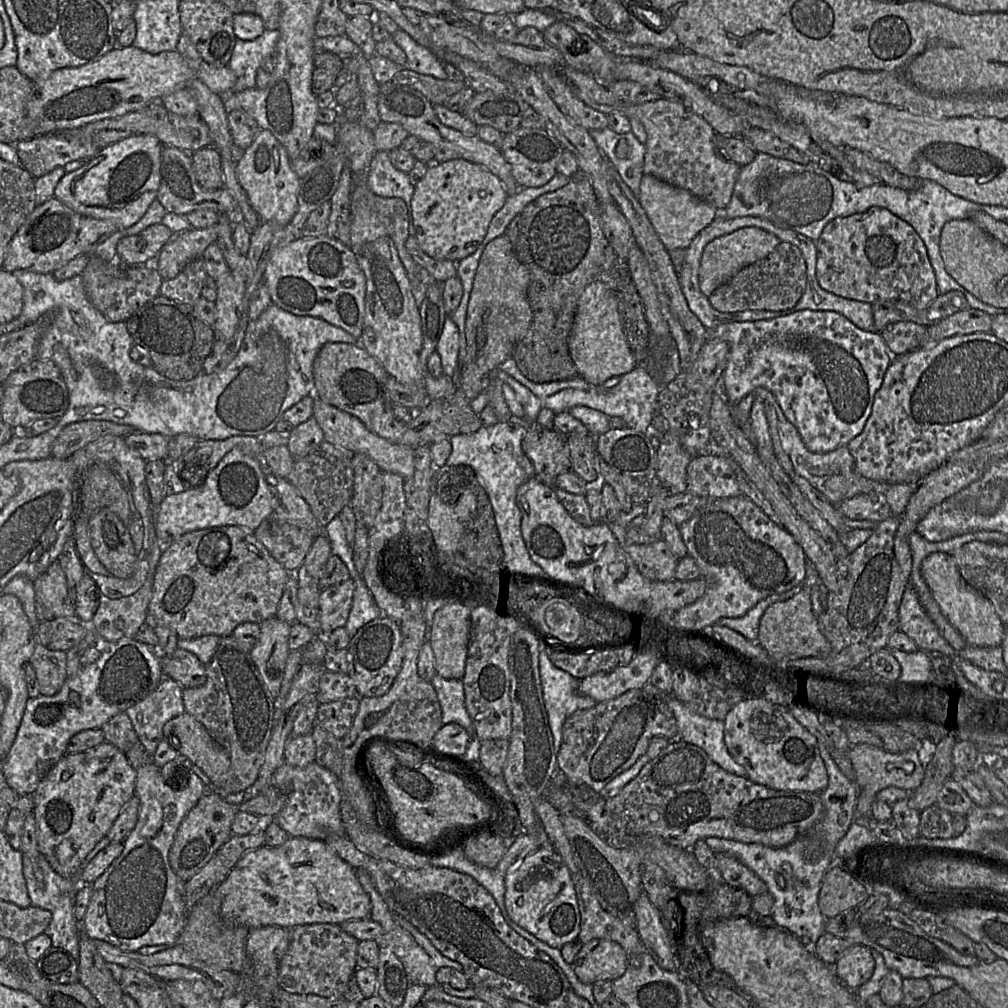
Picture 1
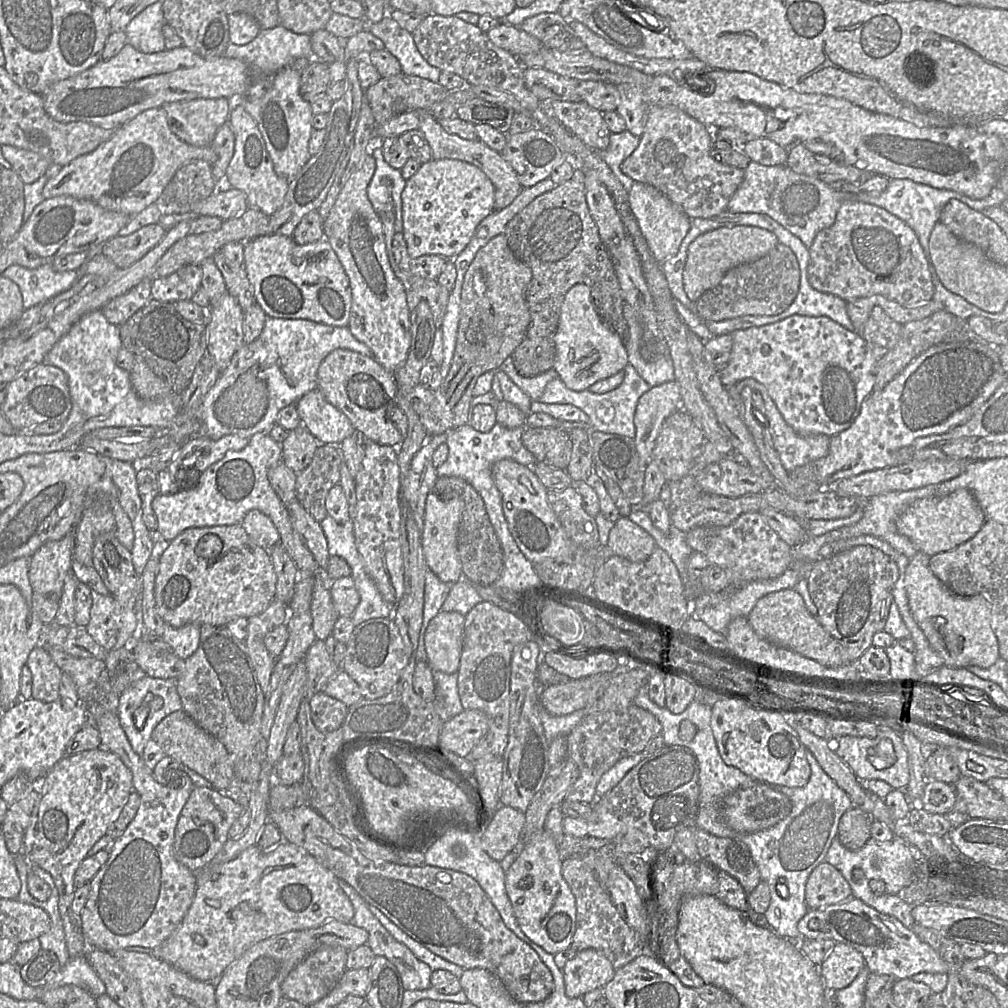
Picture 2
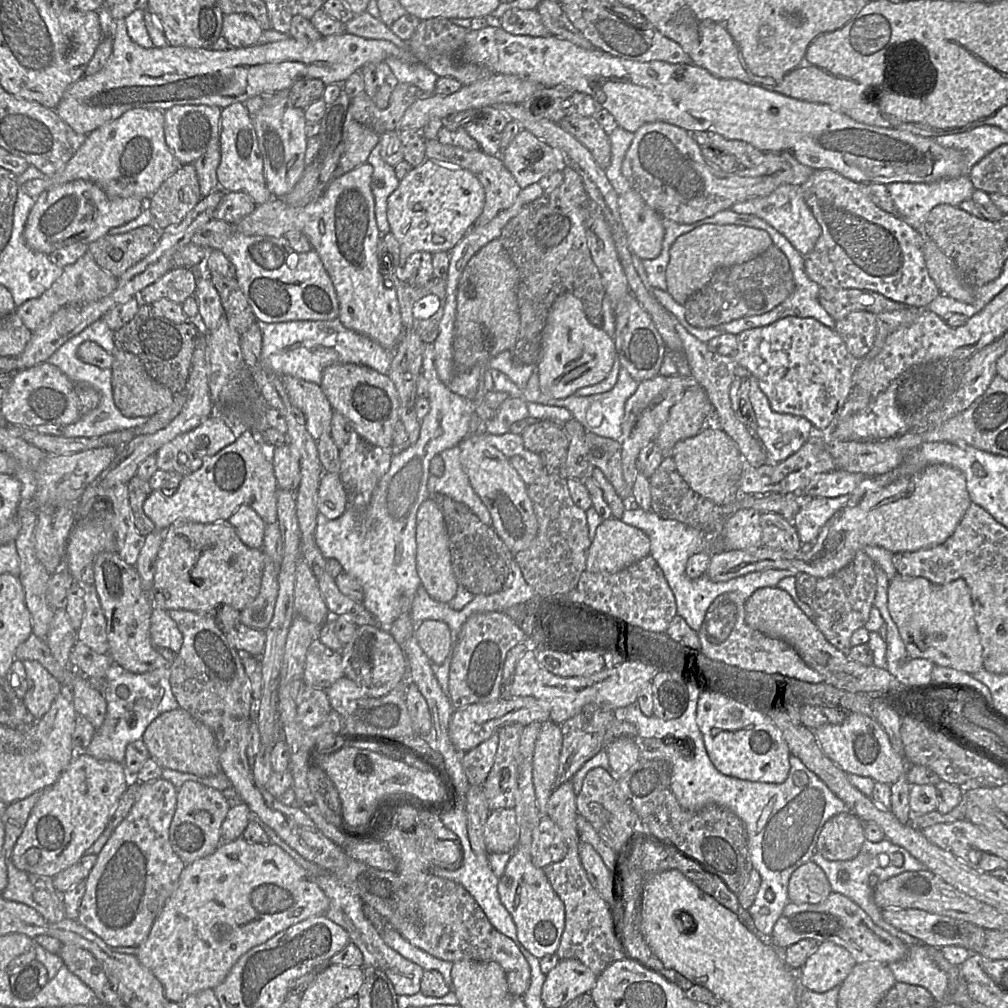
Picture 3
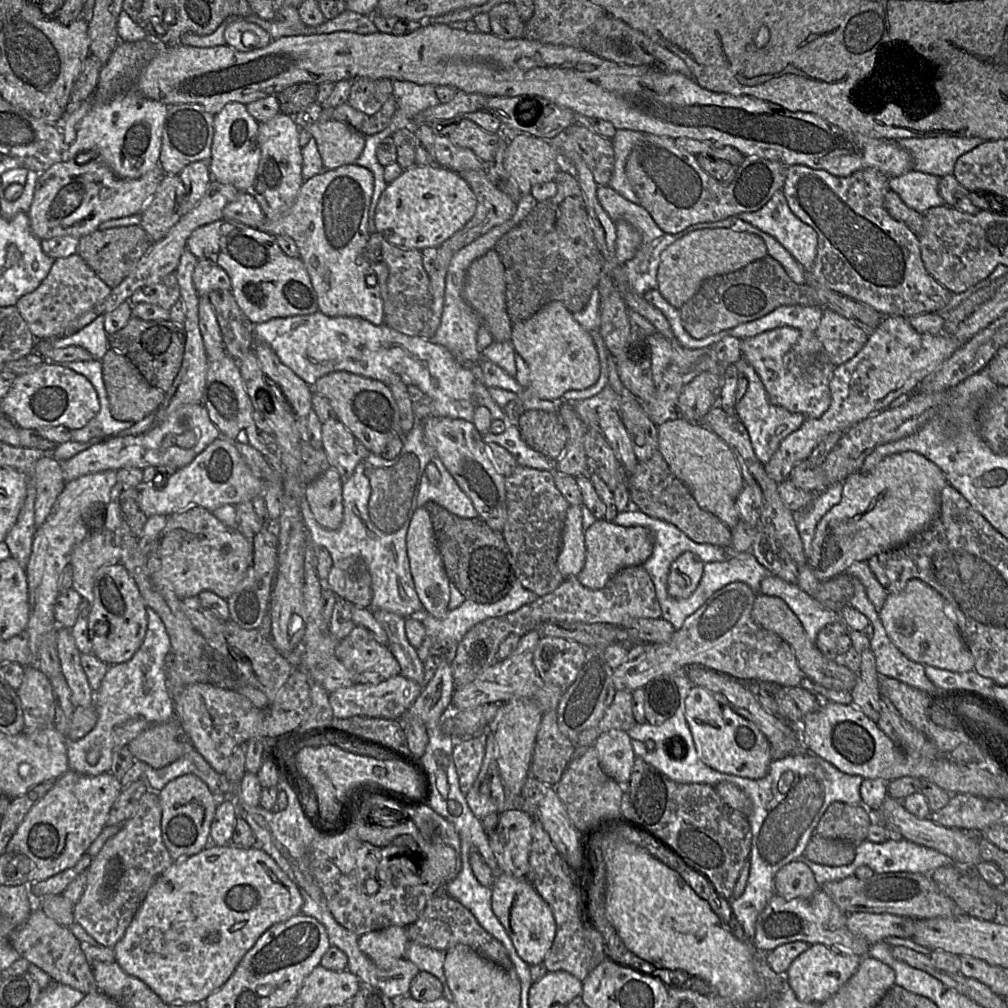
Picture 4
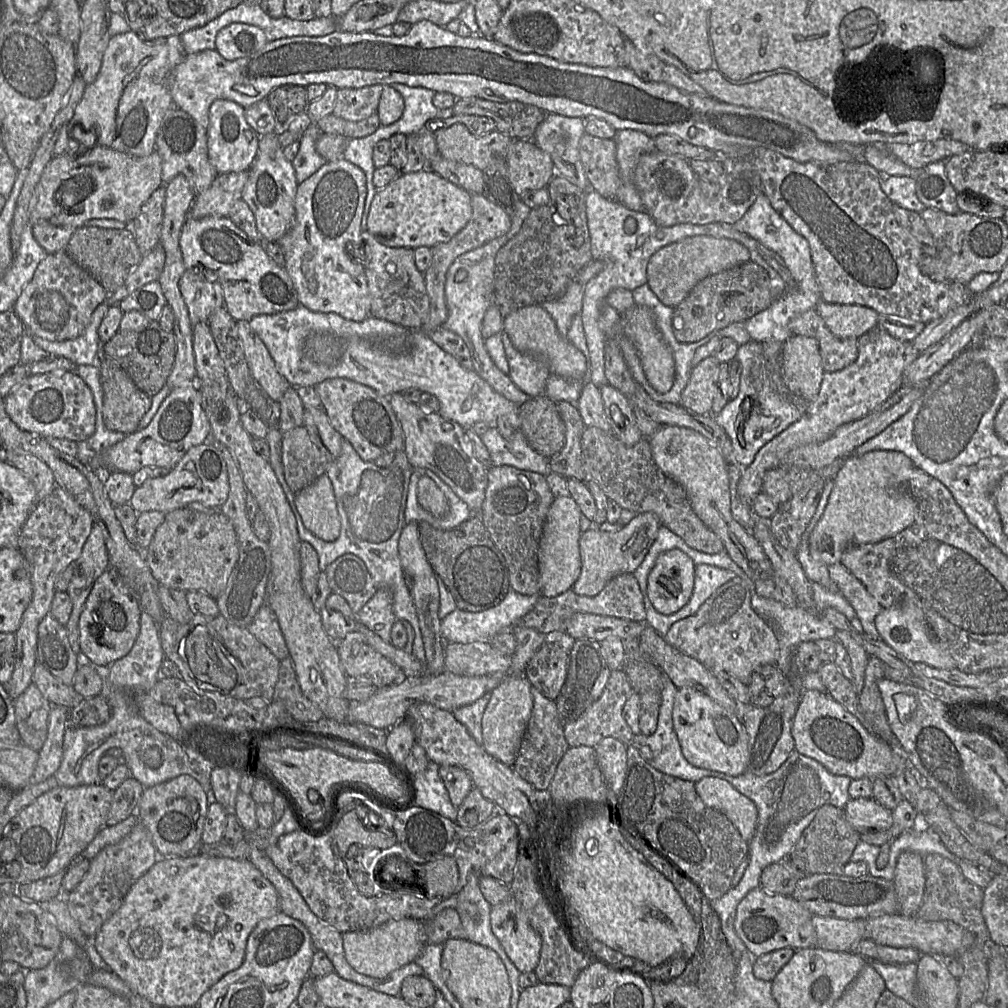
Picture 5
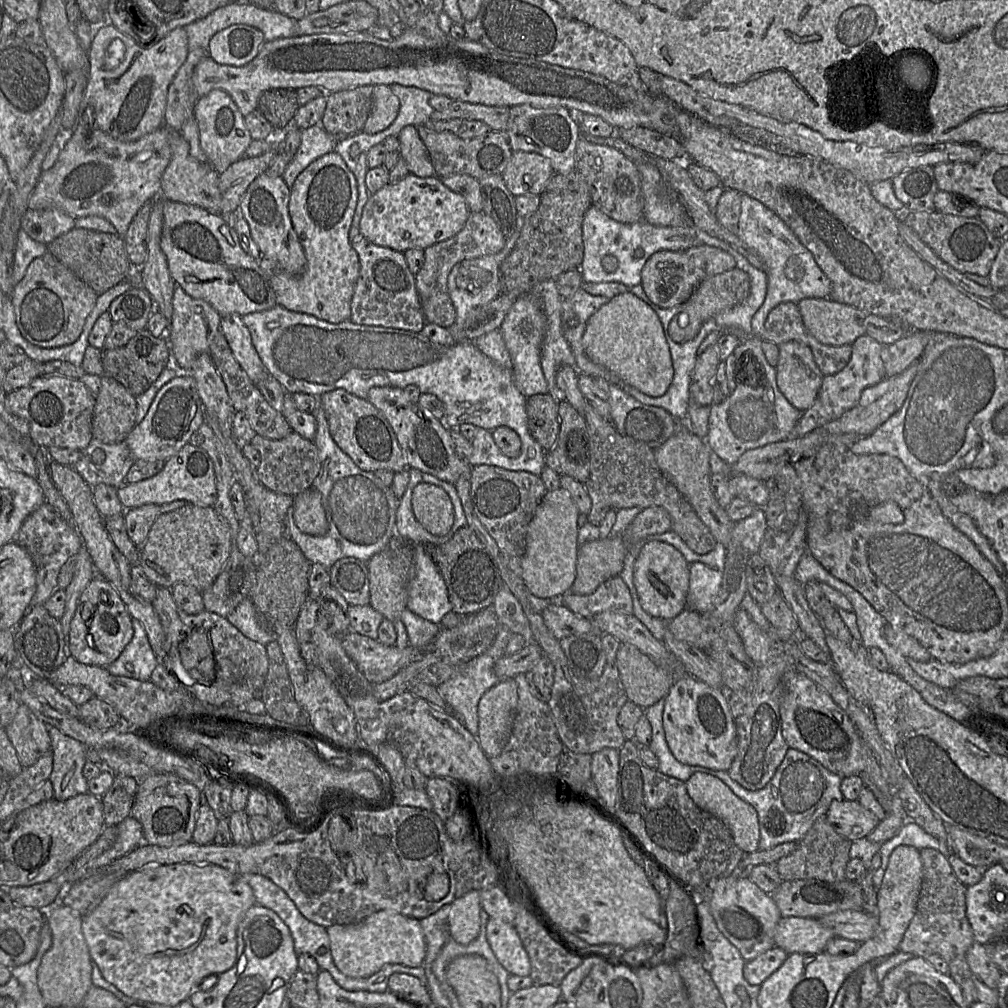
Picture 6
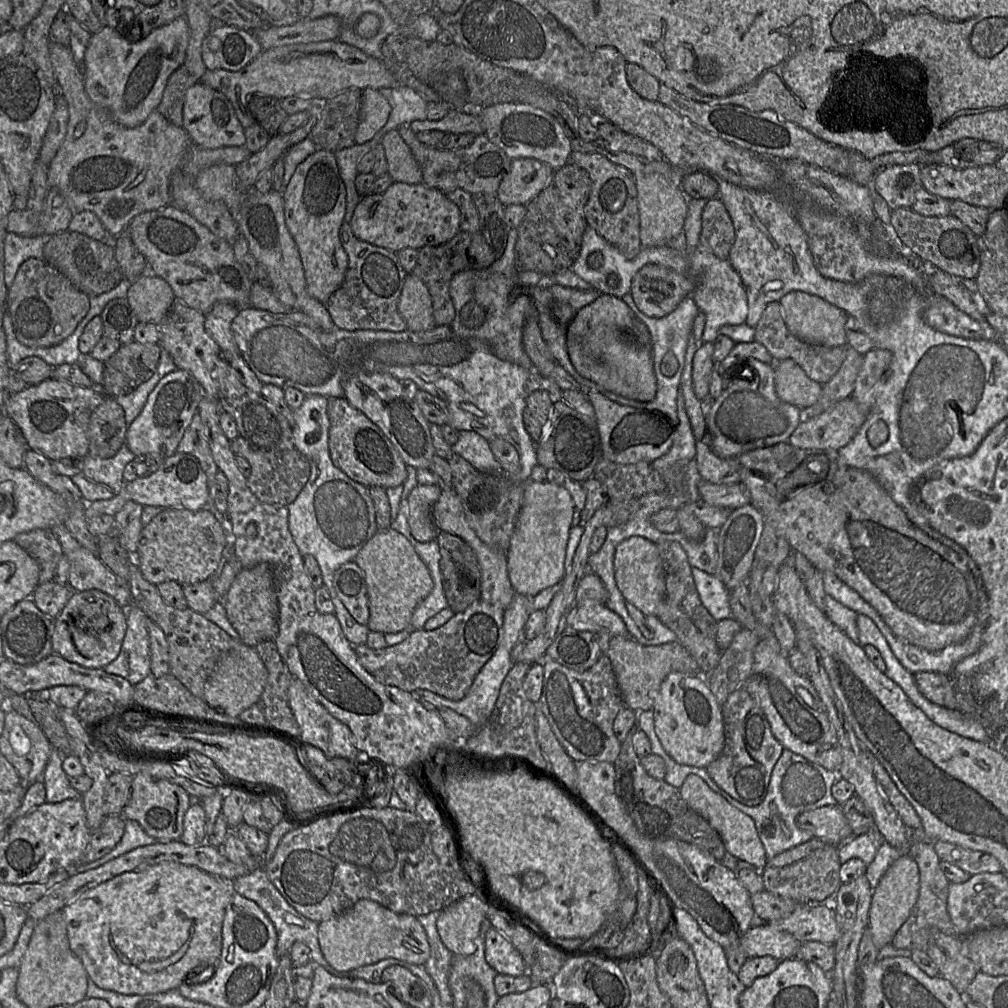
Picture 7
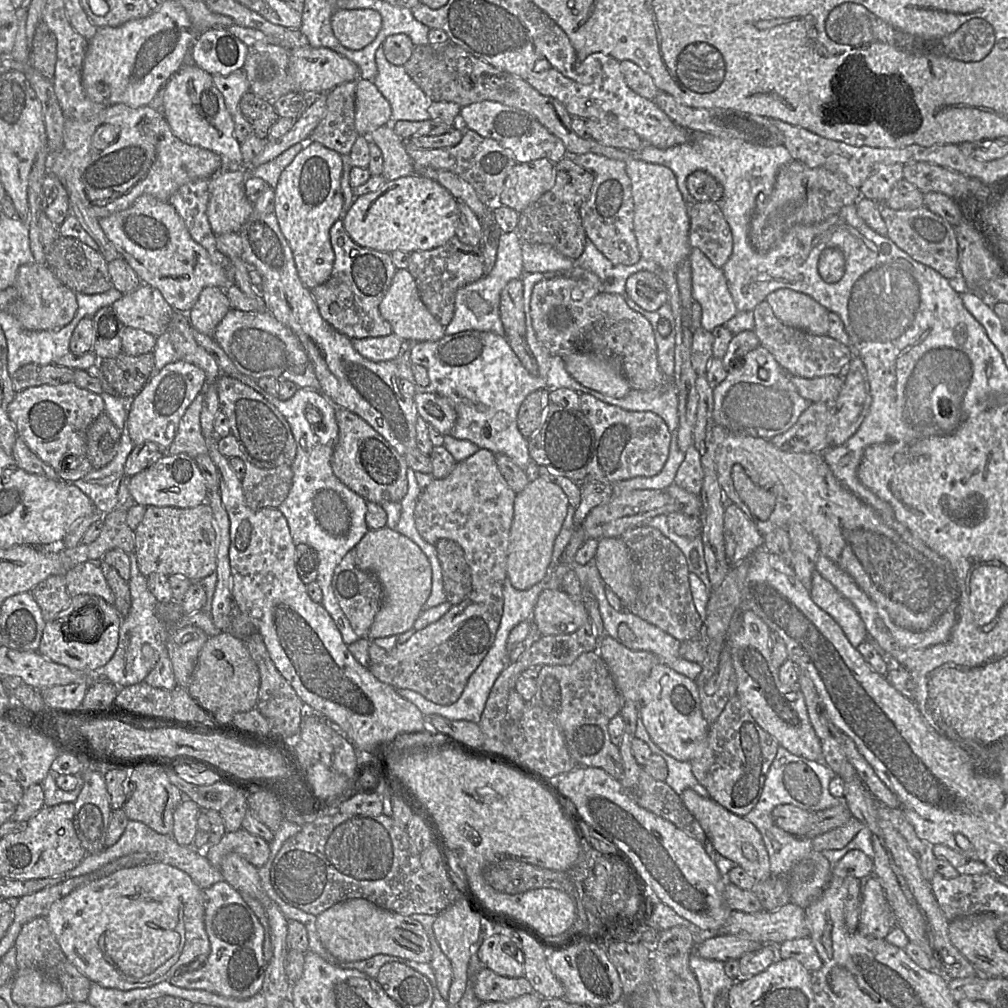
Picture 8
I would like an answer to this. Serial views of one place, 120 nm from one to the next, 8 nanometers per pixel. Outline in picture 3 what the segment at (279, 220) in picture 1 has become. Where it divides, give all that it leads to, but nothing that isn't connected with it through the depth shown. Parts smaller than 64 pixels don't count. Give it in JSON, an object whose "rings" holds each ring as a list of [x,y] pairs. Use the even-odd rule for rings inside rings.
{"rings":[[[243,103],[221,109],[219,133],[220,163],[217,168],[219,188],[226,192],[245,192],[256,206],[273,199],[265,182],[263,159],[259,149],[252,116]]]}

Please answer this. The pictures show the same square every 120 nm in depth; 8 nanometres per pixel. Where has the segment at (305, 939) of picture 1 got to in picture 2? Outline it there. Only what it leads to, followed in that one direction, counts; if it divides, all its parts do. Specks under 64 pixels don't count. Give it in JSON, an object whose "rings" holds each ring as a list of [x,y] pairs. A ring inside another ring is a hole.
{"rings":[[[341,946],[321,947],[299,963],[284,979],[284,998],[309,1006],[325,997],[346,971],[348,950]]]}

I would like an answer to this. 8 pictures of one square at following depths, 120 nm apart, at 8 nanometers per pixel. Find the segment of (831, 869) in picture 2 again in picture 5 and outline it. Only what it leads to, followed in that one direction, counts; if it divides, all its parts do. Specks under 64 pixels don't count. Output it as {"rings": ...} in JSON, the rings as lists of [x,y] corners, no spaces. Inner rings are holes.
{"rings":[[[788,860],[765,867],[760,876],[760,887],[770,893],[791,896],[803,875]]]}

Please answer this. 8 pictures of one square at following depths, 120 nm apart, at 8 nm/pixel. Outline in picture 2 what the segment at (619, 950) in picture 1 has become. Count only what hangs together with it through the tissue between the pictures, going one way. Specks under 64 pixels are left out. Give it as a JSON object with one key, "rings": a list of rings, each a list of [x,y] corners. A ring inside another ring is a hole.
{"rings":[[[592,948],[580,950],[562,969],[565,994],[569,998],[581,998],[587,992],[603,988],[615,971],[603,953]]]}

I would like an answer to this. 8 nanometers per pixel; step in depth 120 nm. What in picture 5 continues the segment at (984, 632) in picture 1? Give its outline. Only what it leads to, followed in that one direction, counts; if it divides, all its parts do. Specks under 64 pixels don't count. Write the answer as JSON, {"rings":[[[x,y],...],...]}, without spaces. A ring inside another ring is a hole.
{"rings":[[[904,599],[893,607],[882,609],[875,624],[880,639],[912,663],[924,663],[937,669],[956,668],[954,659],[933,634],[922,608],[914,599]]]}

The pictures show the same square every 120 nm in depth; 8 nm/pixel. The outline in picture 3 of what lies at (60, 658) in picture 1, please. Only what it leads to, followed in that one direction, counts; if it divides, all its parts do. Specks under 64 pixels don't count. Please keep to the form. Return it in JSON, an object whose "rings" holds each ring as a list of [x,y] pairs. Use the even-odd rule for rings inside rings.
{"rings":[[[34,660],[22,661],[27,676],[27,692],[22,699],[33,720],[46,714],[61,691],[60,682]]]}

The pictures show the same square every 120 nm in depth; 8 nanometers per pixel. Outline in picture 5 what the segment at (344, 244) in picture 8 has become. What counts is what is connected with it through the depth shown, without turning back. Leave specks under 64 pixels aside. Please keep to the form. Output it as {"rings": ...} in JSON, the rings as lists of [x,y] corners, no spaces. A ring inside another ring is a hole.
{"rings":[[[362,231],[361,238],[367,244],[364,267],[371,298],[370,316],[419,330],[429,317],[430,301],[424,275],[415,265],[414,249],[387,247],[368,231]]]}

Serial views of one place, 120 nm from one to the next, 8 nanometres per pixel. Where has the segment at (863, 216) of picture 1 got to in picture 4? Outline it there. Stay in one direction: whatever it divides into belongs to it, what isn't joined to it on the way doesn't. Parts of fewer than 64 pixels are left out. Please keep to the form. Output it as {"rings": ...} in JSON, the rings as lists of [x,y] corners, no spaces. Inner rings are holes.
{"rings":[[[791,165],[787,166],[781,191],[791,211],[817,234],[816,258],[810,273],[820,284],[840,295],[868,304],[886,317],[907,318],[921,313],[940,312],[954,293],[927,272],[921,259],[918,236],[905,224],[893,219],[885,209],[888,179],[889,177],[874,168],[861,169],[846,177],[837,177],[825,170]]]}

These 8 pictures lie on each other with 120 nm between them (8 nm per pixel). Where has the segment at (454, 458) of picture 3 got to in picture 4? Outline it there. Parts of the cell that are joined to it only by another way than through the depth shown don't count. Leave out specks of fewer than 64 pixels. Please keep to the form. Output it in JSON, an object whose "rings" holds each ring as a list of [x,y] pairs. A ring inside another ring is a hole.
{"rings":[[[436,456],[432,461],[440,471],[440,480],[432,484],[424,474],[421,477],[417,506],[422,507],[428,501],[434,501],[449,512],[462,518],[479,518],[470,498],[461,490],[453,476]]]}

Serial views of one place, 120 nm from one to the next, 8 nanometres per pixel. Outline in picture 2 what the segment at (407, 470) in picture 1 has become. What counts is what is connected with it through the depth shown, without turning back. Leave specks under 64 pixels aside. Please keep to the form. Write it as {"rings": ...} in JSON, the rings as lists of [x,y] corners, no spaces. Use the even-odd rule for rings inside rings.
{"rings":[[[318,388],[303,395],[295,406],[302,426],[320,444],[338,446],[345,438],[358,435],[350,420],[329,403]]]}

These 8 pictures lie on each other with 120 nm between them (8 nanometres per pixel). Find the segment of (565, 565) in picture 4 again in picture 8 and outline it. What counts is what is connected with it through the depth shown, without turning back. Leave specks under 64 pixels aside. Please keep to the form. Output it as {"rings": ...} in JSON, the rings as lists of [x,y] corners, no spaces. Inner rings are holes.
{"rings":[[[542,476],[529,482],[525,489],[516,495],[507,555],[507,577],[515,589],[527,590],[546,576],[552,560],[554,543],[563,528],[568,507],[569,501],[562,488]]]}

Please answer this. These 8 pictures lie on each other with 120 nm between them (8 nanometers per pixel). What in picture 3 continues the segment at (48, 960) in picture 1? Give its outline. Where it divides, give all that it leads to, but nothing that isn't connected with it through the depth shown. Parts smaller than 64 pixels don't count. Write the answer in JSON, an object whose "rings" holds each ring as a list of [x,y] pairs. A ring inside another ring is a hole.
{"rings":[[[35,959],[9,977],[12,994],[24,1001],[35,997],[48,981],[46,967]]]}

